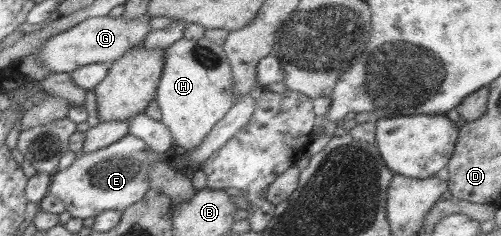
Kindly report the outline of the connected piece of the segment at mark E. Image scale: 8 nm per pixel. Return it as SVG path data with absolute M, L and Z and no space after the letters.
M127 134L95 152L77 154L67 169L50 176L48 193L62 201L71 218L95 217L109 209L123 211L147 193L150 188L147 179L149 164L161 160L139 137Z

